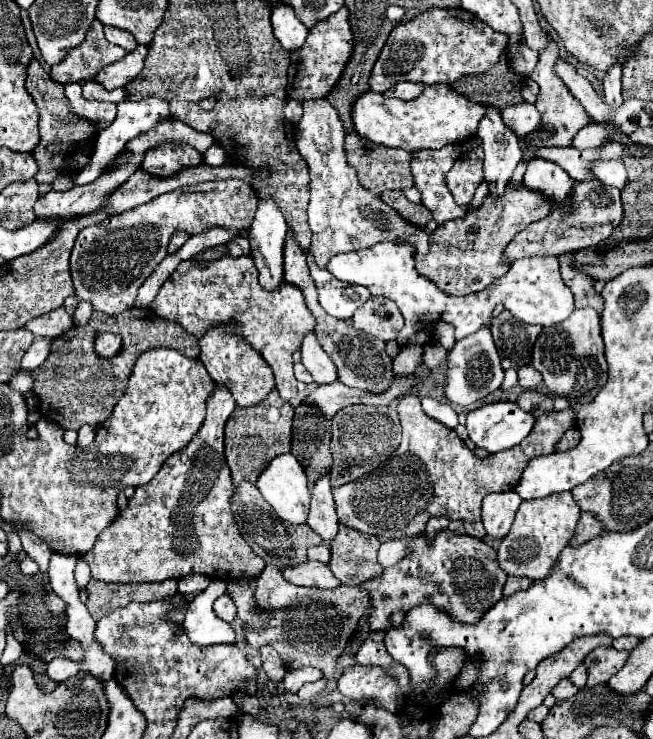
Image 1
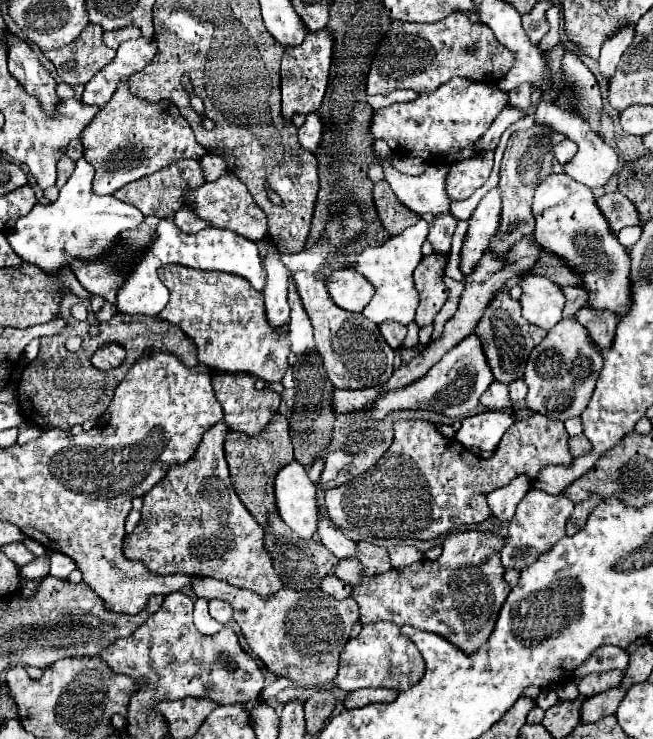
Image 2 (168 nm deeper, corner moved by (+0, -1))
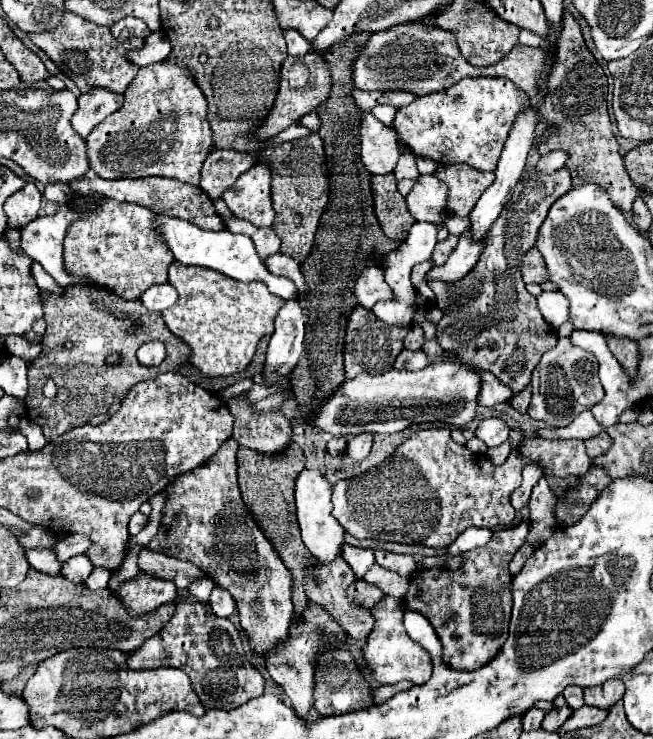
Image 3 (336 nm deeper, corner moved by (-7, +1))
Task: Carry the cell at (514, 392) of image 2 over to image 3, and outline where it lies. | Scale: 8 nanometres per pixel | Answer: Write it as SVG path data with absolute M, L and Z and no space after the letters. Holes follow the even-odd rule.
M524 388L524 392L520 392L520 394L516 394L516 396L510 400L510 404L512 404L514 410L526 412L526 410L528 410L528 404L530 404L530 392L528 392L528 388Z

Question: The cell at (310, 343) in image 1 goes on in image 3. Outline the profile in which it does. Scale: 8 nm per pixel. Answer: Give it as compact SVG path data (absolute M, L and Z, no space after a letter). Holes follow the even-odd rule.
M278 252L278 254L270 256L270 258L266 258L266 260L264 260L264 264L268 266L268 270L270 270L272 274L290 278L290 280L296 284L296 288L298 288L298 294L300 294L300 296L306 296L306 294L308 294L308 286L306 286L304 274L302 274L300 264L298 264L296 260L292 260L292 258L288 258L288 256L284 256L284 254L280 254L280 252Z

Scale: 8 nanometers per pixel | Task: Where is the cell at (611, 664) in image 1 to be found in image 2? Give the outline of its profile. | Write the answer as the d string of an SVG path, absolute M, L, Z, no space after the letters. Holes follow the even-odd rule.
M613 670L613 672L601 672L601 674L587 674L585 678L581 678L577 682L579 694L585 698L591 698L595 694L601 694L609 688L615 688L623 678L621 670Z

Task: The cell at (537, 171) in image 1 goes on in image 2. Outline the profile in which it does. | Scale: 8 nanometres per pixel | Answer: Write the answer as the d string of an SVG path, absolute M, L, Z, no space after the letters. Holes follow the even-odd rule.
M551 174L537 186L533 200L535 216L535 242L545 250L561 258L569 270L577 272L581 288L587 290L587 306L593 310L611 310L619 318L629 312L631 306L631 258L629 250L617 242L617 236L611 232L605 214L599 210L591 188L581 182L575 182L567 174Z

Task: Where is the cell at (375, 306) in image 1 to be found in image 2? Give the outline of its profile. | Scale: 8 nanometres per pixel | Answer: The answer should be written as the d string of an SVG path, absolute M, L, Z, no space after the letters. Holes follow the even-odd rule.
M383 322L383 324L379 324L379 330L381 330L383 338L387 340L387 344L393 350L401 348L401 344L403 344L403 340L407 336L407 328L403 324L399 324L399 322Z

